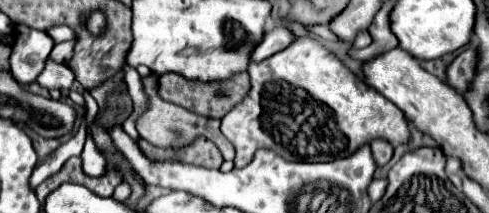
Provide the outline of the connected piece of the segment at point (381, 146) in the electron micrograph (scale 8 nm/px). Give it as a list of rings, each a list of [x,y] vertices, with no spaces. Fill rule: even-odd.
[[[377,139],[375,143],[371,143],[371,151],[373,151],[373,159],[375,159],[377,167],[387,165],[389,159],[393,157],[393,145],[391,143],[383,143],[381,139]]]

